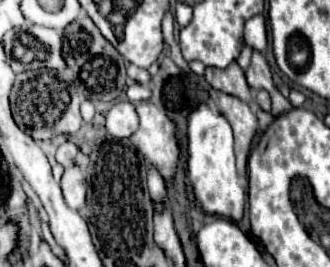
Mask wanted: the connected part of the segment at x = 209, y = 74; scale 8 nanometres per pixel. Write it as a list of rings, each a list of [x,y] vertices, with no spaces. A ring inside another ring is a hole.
[[[230,63],[226,69],[216,69],[216,67],[206,67],[206,73],[204,77],[210,81],[210,85],[218,91],[224,91],[228,95],[234,95],[246,103],[252,101],[252,95],[250,95],[250,87],[246,83],[246,77],[244,77],[244,71],[236,65],[236,63]]]

